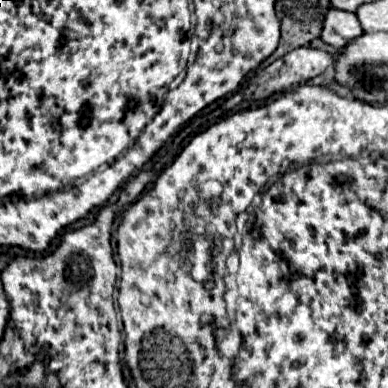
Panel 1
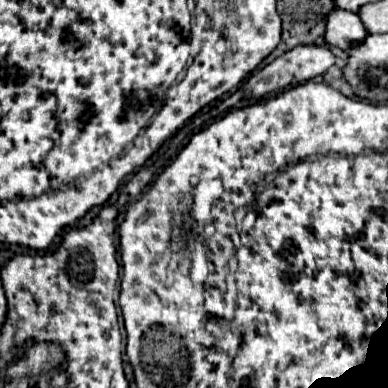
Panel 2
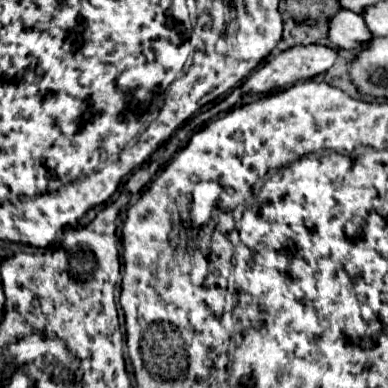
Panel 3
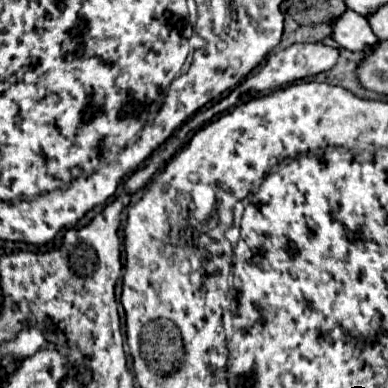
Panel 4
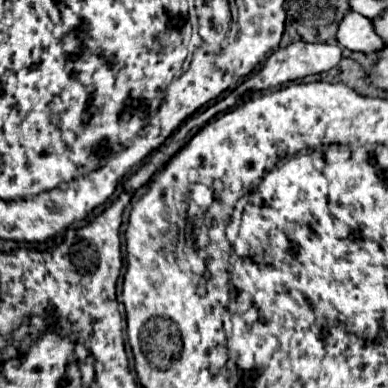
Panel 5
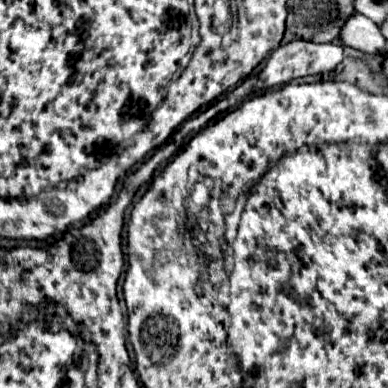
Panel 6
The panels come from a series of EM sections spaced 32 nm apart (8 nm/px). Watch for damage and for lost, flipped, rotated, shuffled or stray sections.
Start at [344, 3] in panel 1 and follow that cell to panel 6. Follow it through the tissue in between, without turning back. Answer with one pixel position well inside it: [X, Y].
[379, 1]

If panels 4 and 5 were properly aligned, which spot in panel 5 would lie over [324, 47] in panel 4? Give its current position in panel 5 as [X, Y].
[324, 47]

